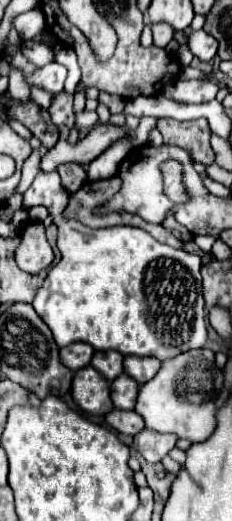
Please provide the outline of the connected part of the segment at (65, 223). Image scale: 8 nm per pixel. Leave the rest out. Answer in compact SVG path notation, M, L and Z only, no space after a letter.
M38 170L32 186L24 192L24 206L46 206L60 232L60 262L50 268L32 306L46 320L56 344L62 348L72 342L86 342L96 350L116 350L124 356L154 356L170 360L182 352L202 348L208 340L206 310L202 298L202 258L184 248L172 248L154 240L148 232L132 226L92 230L82 222L64 218L68 200L58 172Z

